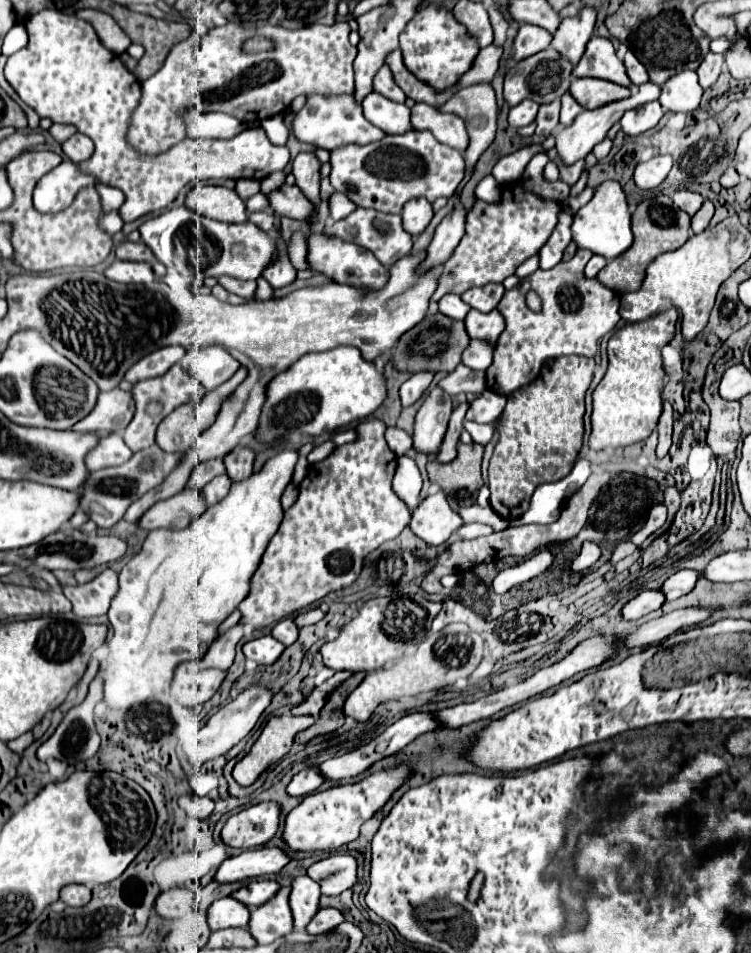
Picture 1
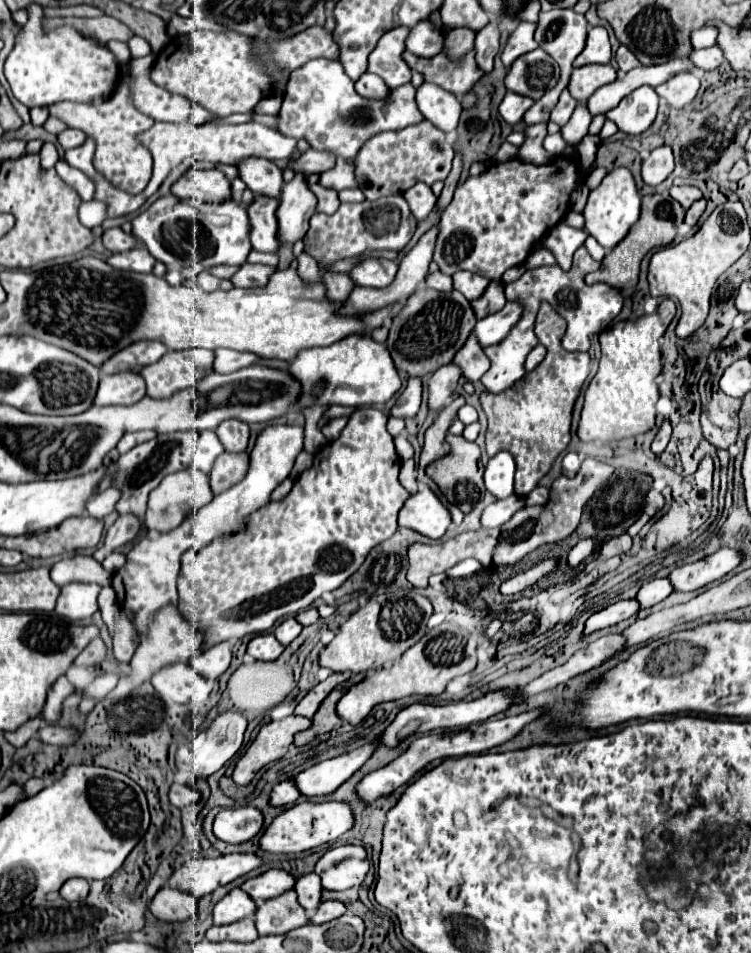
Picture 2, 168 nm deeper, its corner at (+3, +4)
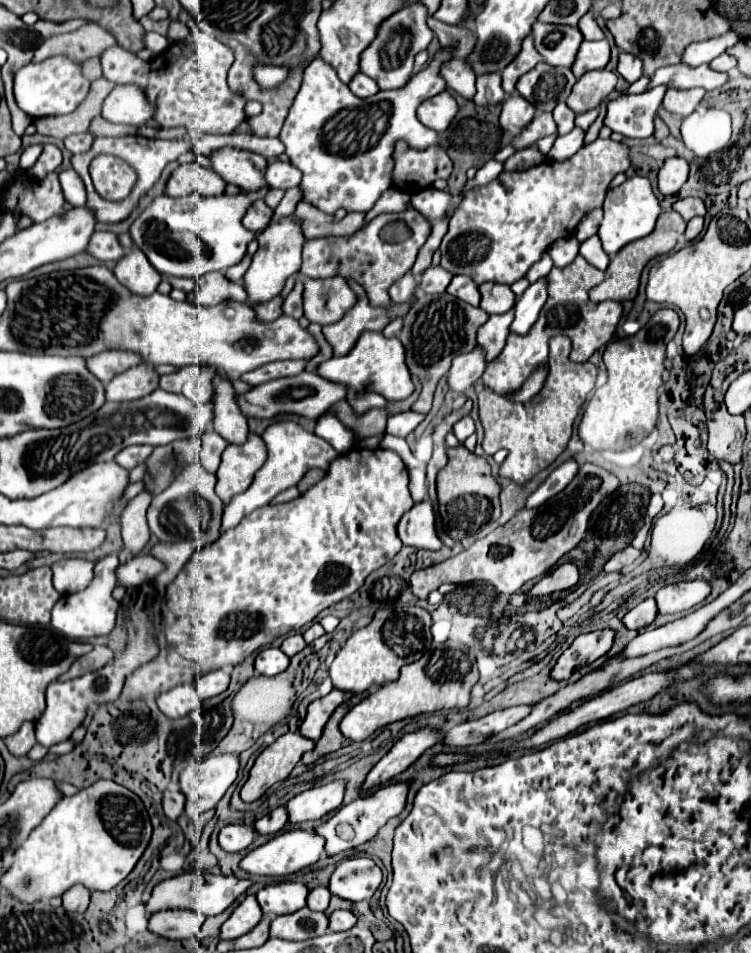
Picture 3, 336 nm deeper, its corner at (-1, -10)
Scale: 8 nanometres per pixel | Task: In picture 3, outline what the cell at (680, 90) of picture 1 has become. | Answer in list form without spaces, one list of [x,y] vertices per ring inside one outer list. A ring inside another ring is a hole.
[[[694,87],[694,89],[668,89],[666,95],[664,95],[664,101],[662,101],[662,107],[670,113],[688,117],[698,107],[704,93],[706,91],[700,89],[700,87]]]

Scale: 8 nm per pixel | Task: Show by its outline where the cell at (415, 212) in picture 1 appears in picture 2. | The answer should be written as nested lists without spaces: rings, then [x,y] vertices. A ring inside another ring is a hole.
[[[422,183],[414,185],[412,189],[408,189],[404,193],[404,199],[408,201],[410,211],[414,213],[416,221],[426,219],[430,215],[430,211],[434,209],[434,205],[436,205],[436,197],[434,197],[432,189],[428,185],[422,185]]]

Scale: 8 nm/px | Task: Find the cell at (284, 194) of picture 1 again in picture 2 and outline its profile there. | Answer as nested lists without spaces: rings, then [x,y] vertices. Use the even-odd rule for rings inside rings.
[[[250,159],[238,167],[240,179],[258,197],[280,199],[282,193],[282,171],[266,159]]]

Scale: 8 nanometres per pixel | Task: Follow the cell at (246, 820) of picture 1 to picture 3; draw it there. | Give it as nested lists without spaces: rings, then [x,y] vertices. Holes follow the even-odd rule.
[[[226,825],[220,831],[218,841],[224,851],[230,851],[230,853],[244,851],[254,841],[254,829],[250,825]]]

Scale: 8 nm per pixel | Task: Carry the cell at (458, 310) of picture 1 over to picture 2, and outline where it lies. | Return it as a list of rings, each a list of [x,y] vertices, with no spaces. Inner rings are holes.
[[[436,271],[432,275],[426,277],[426,283],[430,289],[436,289],[436,291],[444,291],[444,293],[450,293],[454,287],[452,287],[452,277],[446,277],[444,273]]]

